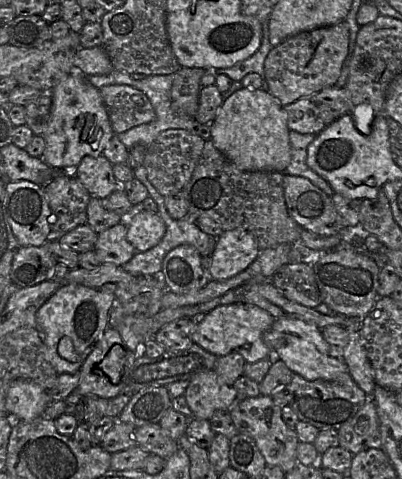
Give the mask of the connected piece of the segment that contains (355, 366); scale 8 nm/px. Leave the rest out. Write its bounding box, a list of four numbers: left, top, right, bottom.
[343,328,377,396]

